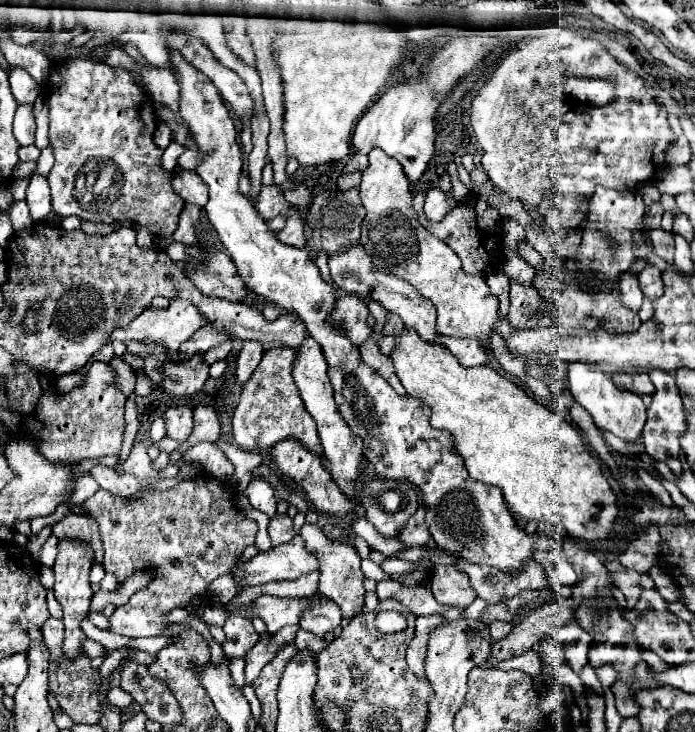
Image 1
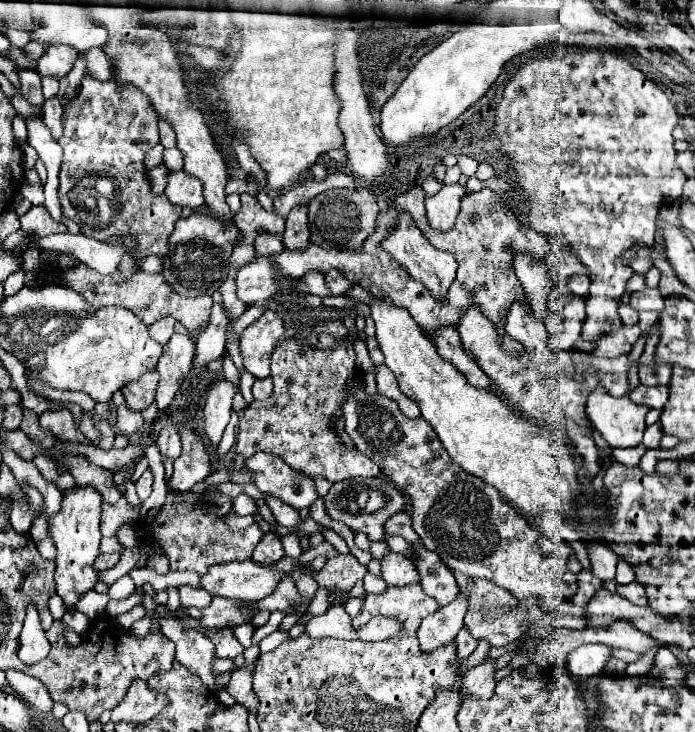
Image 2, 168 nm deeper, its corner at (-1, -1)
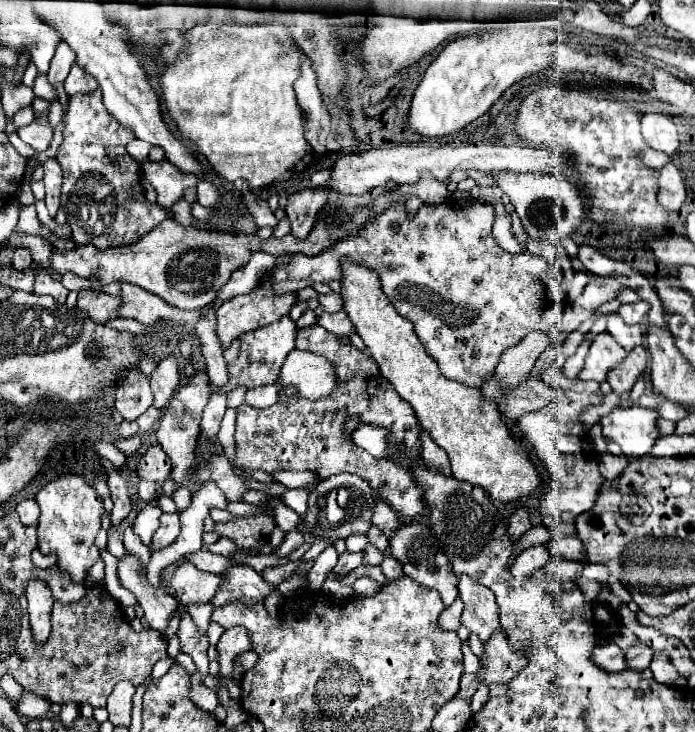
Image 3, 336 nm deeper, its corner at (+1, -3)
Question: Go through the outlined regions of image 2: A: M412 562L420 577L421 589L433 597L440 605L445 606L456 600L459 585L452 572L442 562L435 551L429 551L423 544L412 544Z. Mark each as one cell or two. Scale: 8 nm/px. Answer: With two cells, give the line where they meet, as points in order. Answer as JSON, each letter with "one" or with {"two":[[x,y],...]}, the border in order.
{"A":"one"}

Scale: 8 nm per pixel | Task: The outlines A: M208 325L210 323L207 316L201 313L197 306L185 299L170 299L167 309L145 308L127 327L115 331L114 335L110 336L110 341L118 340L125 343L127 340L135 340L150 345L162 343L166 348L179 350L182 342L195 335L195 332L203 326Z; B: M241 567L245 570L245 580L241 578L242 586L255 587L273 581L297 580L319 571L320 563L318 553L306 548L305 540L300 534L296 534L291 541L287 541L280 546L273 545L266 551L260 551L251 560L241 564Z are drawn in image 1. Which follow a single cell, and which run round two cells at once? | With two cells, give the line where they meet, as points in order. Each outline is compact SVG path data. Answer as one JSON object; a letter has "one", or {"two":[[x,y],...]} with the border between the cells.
{"A":"one","B":"one"}

